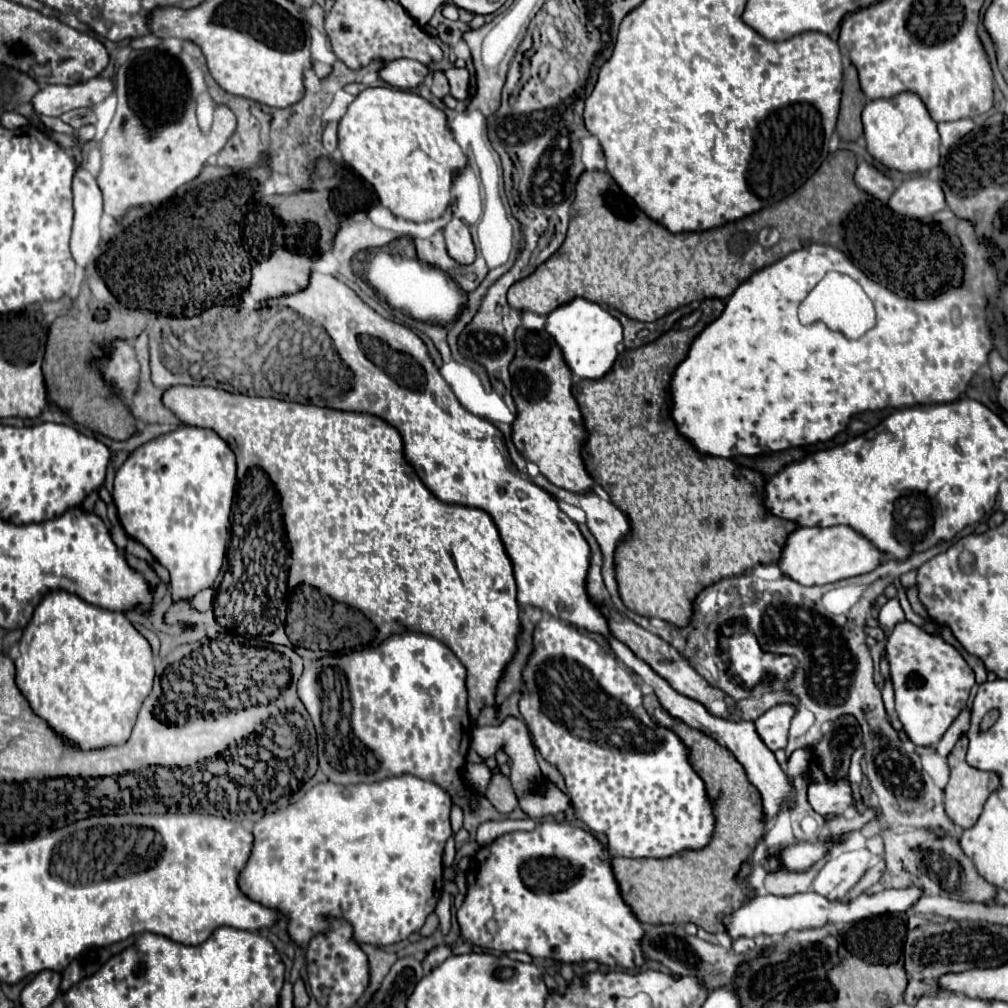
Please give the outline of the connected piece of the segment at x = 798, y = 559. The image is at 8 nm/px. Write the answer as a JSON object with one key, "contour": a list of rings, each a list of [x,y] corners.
{"contour":[[[833,525],[825,529],[799,527],[789,535],[779,567],[789,579],[801,585],[827,585],[869,573],[883,563],[883,557],[885,557],[883,551],[879,551],[869,539],[853,531],[849,525]]]}

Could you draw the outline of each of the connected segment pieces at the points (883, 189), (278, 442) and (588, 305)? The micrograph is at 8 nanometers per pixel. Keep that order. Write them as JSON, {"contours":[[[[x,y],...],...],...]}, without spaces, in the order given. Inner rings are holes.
{"contours":[[[[861,161],[855,171],[855,183],[859,189],[867,191],[869,195],[873,195],[875,199],[879,199],[883,203],[887,203],[889,195],[893,195],[893,191],[895,191],[893,181],[885,173],[877,171],[873,165],[869,165],[865,161]]],[[[177,385],[165,391],[163,403],[167,409],[171,409],[183,423],[193,425],[193,427],[205,427],[221,435],[229,443],[229,447],[235,451],[237,457],[237,495],[235,495],[235,509],[233,509],[233,547],[267,547],[267,539],[285,539],[289,537],[291,541],[291,557],[293,565],[289,569],[289,587],[297,585],[311,585],[319,589],[321,593],[329,595],[331,599],[345,603],[357,611],[361,611],[373,625],[375,625],[375,639],[389,639],[389,635],[395,633],[405,633],[407,631],[417,631],[431,635],[445,643],[465,665],[467,669],[467,691],[469,691],[469,713],[471,719],[477,719],[479,711],[485,705],[495,705],[495,693],[497,685],[503,677],[503,671],[507,665],[513,661],[517,653],[517,637],[521,635],[521,619],[519,619],[519,603],[517,603],[517,583],[515,583],[515,573],[513,573],[513,563],[503,547],[499,529],[495,527],[493,519],[489,513],[475,509],[475,507],[463,507],[463,505],[449,505],[439,501],[417,477],[413,471],[411,463],[405,461],[403,455],[403,439],[395,427],[385,423],[381,417],[367,415],[367,413],[347,413],[347,411],[335,411],[329,407],[317,407],[317,405],[301,405],[301,403],[291,403],[291,401],[281,401],[281,399],[263,399],[263,397],[247,397],[241,393],[227,393],[221,389],[213,387],[185,387]],[[259,467],[269,475],[259,475]],[[251,521],[265,521],[261,527],[251,529]]],[[[573,299],[567,305],[561,305],[547,317],[547,331],[555,337],[557,345],[563,351],[563,357],[575,377],[581,379],[601,379],[609,367],[613,367],[619,351],[617,345],[623,341],[621,323],[605,311],[601,305],[587,299]]]]}

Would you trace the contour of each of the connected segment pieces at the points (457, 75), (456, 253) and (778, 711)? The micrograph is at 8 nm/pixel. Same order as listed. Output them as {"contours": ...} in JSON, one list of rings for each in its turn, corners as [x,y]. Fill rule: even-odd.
{"contours":[[[[455,67],[455,69],[449,69],[445,75],[451,85],[451,95],[459,101],[467,101],[469,99],[469,71]]],[[[451,217],[451,221],[443,229],[447,253],[461,265],[469,265],[475,259],[475,245],[469,227],[459,221],[457,217]]],[[[777,705],[773,709],[769,709],[767,713],[763,713],[757,721],[757,733],[763,739],[763,743],[771,749],[785,749],[787,745],[787,731],[789,731],[789,723],[795,715],[795,707],[793,705]]]]}

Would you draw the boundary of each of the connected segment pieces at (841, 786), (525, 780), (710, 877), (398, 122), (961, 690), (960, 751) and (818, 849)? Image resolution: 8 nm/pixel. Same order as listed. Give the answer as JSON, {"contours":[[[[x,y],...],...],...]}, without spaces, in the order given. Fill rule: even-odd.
{"contours":[[[[817,759],[811,761],[811,775],[815,777],[815,783],[809,785],[809,803],[811,807],[821,813],[823,817],[841,815],[847,807],[853,805],[851,799],[851,787],[847,781],[831,783],[823,777]]],[[[509,717],[499,723],[499,725],[493,726],[474,726],[471,732],[471,748],[477,751],[477,755],[495,755],[499,749],[503,749],[507,755],[509,755],[509,763],[511,763],[511,783],[513,783],[513,789],[517,795],[527,795],[533,791],[535,783],[541,781],[541,771],[539,771],[539,765],[537,765],[537,759],[535,759],[535,749],[531,745],[531,739],[529,739],[529,731],[525,727],[523,721],[515,719],[515,717]]],[[[675,721],[673,731],[683,739],[683,743],[691,751],[691,765],[693,769],[703,777],[707,793],[715,803],[715,833],[709,847],[701,851],[683,851],[683,855],[675,855],[671,859],[625,859],[625,857],[613,857],[613,871],[615,879],[619,881],[621,895],[635,911],[637,919],[647,925],[667,925],[667,923],[695,923],[703,927],[709,933],[725,933],[727,927],[723,925],[723,917],[737,911],[741,905],[755,899],[755,889],[749,885],[743,885],[743,881],[737,879],[737,871],[741,871],[741,863],[749,863],[753,859],[753,853],[763,839],[765,833],[765,811],[761,807],[761,795],[759,791],[747,781],[745,769],[741,763],[737,763],[735,755],[721,747],[715,739],[709,735]]],[[[393,87],[365,89],[355,97],[355,101],[347,107],[345,117],[339,121],[339,151],[345,163],[373,185],[381,205],[407,221],[441,219],[451,207],[451,183],[455,175],[467,167],[467,155],[453,139],[447,115],[415,91]]],[[[911,621],[895,625],[883,657],[889,663],[895,687],[895,707],[905,733],[915,745],[935,747],[969,699],[971,687],[975,685],[973,669],[953,645],[941,639],[941,635],[927,633]]],[[[961,737],[957,741],[955,749],[951,751],[951,755],[949,755],[951,779],[949,779],[947,787],[945,787],[945,813],[961,829],[969,829],[969,827],[973,827],[973,823],[977,823],[989,793],[997,789],[997,777],[993,773],[985,773],[985,771],[979,771],[979,769],[967,765],[967,761],[965,761],[967,745],[969,745],[969,739]]],[[[815,841],[815,843],[795,843],[791,847],[787,847],[783,853],[781,853],[781,861],[775,861],[775,859],[767,859],[763,861],[763,869],[765,871],[773,871],[775,867],[783,865],[791,871],[805,871],[809,869],[817,859],[821,859],[827,849],[831,847],[831,841]]]]}

